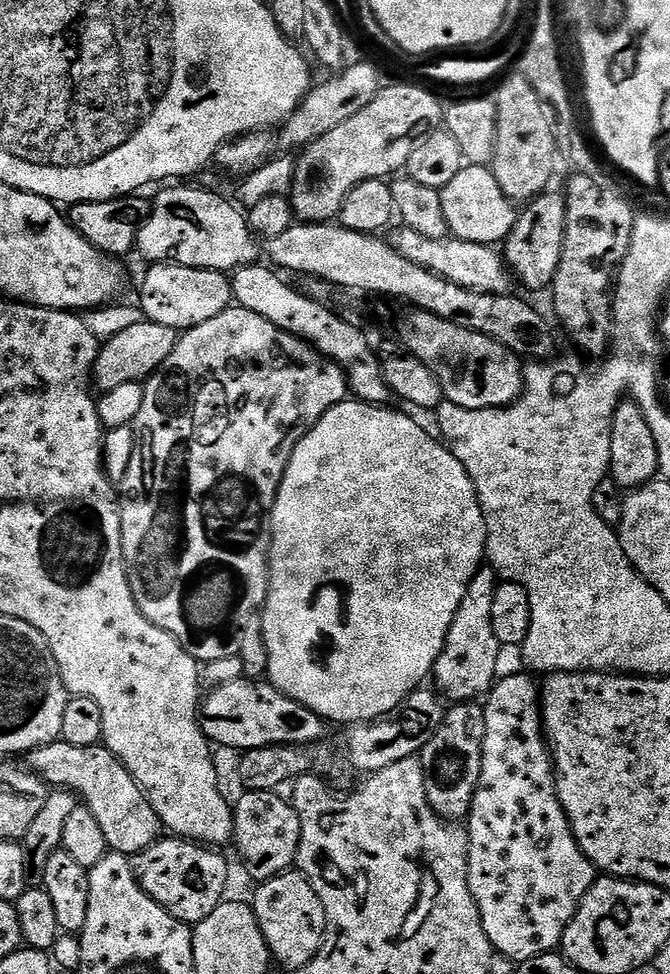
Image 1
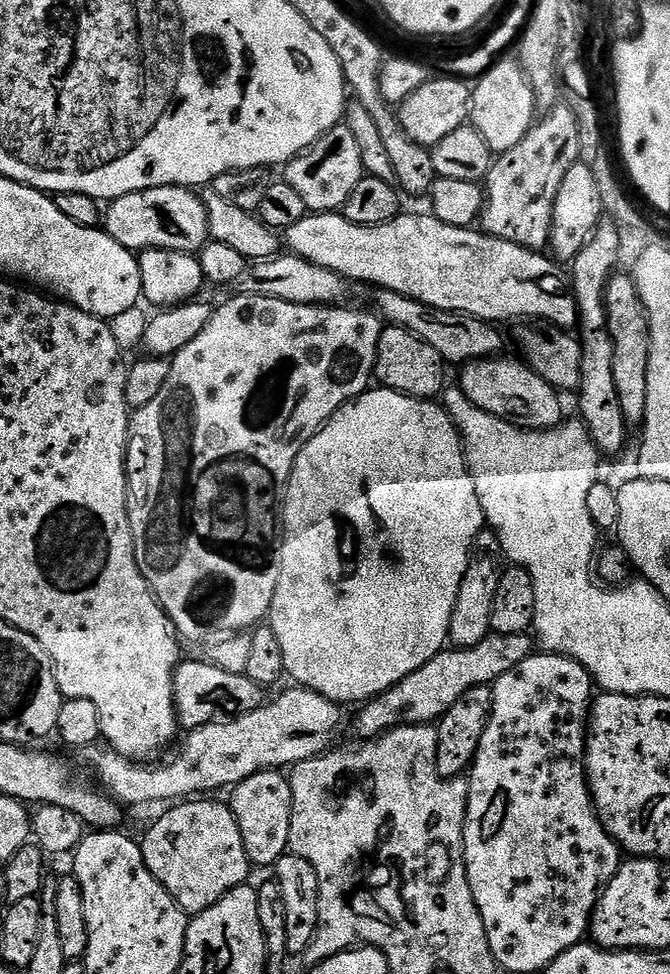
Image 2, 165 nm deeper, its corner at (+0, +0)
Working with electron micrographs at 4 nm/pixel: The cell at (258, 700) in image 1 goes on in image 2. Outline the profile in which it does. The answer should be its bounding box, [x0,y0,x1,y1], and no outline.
[174,660,266,729]

